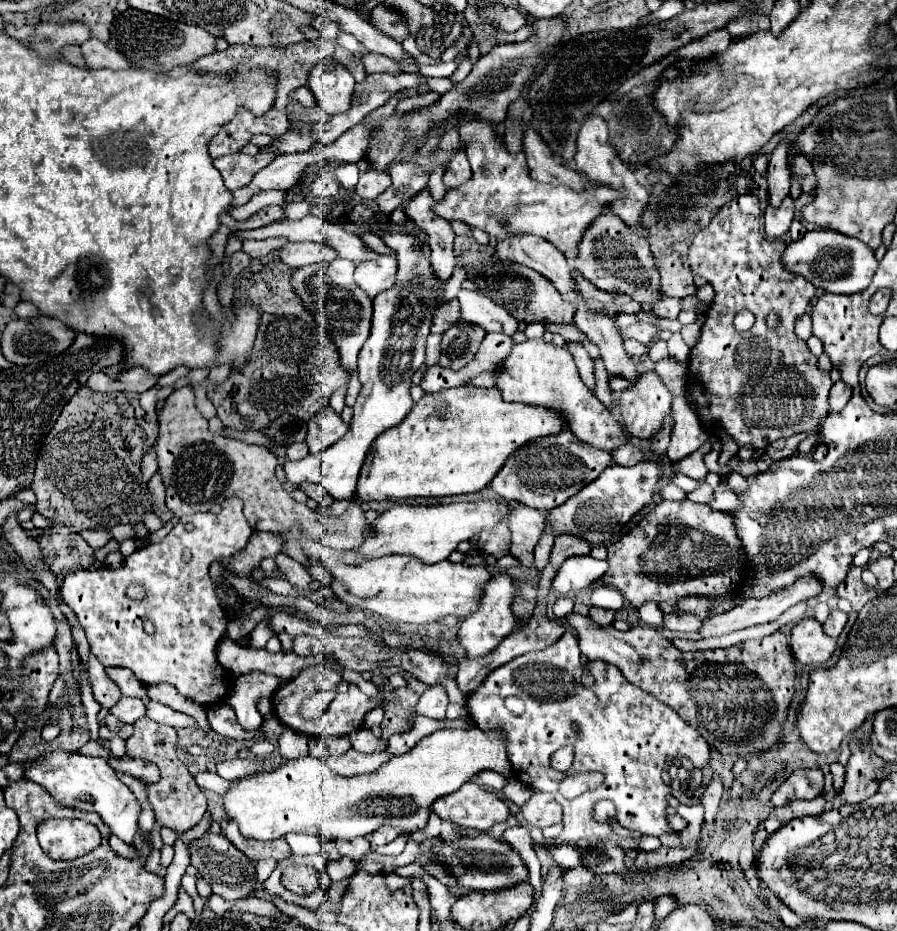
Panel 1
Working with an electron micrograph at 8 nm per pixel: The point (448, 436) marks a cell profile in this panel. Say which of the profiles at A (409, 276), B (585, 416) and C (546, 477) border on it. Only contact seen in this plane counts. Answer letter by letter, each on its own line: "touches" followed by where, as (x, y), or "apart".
A: touches (372, 444)
B: touches (532, 405)
C: touches (519, 447)

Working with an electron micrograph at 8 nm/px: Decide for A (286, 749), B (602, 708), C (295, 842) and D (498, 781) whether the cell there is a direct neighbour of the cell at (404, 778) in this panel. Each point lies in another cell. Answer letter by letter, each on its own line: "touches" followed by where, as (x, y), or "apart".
A: touches (299, 757)
B: touches (506, 743)
C: touches (302, 833)
D: touches (492, 771)

